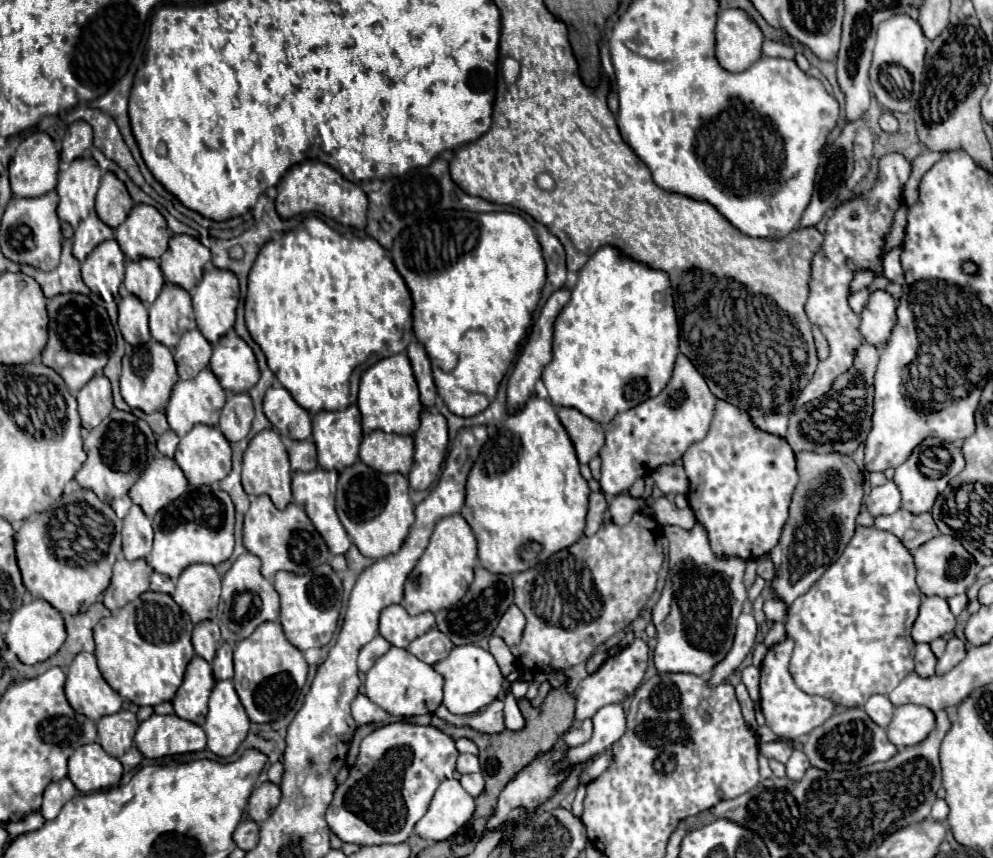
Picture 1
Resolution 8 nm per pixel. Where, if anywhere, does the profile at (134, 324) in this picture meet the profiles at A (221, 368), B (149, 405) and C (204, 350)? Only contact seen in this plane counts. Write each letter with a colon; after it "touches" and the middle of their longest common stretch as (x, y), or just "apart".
A: apart
B: touches (140, 343)
C: apart

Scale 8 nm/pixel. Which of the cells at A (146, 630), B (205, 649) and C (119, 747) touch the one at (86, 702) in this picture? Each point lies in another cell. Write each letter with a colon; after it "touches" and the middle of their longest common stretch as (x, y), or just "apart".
A: touches (105, 679)
B: apart
C: touches (108, 715)

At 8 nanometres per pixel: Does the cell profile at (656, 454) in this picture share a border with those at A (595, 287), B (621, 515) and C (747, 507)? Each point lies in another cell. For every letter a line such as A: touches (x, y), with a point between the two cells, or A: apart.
A: touches (648, 397)
B: touches (619, 493)
C: touches (707, 430)

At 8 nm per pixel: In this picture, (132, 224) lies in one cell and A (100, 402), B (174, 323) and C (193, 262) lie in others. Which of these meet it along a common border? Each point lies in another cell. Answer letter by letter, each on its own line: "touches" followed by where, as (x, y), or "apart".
A: apart
B: apart
C: touches (167, 247)

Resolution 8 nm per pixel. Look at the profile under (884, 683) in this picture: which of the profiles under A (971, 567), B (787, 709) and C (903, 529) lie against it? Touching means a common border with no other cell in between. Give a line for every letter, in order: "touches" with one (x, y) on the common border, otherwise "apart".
A: touches (915, 574)
B: touches (797, 685)
C: touches (896, 536)

